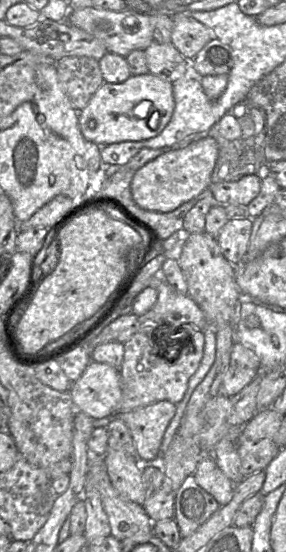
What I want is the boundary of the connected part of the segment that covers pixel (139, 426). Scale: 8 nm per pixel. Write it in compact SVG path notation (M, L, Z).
M163 400L131 411L118 412L113 417L120 418L129 428L136 448L136 456L141 463L153 461L160 452L165 431L176 413L176 404Z

